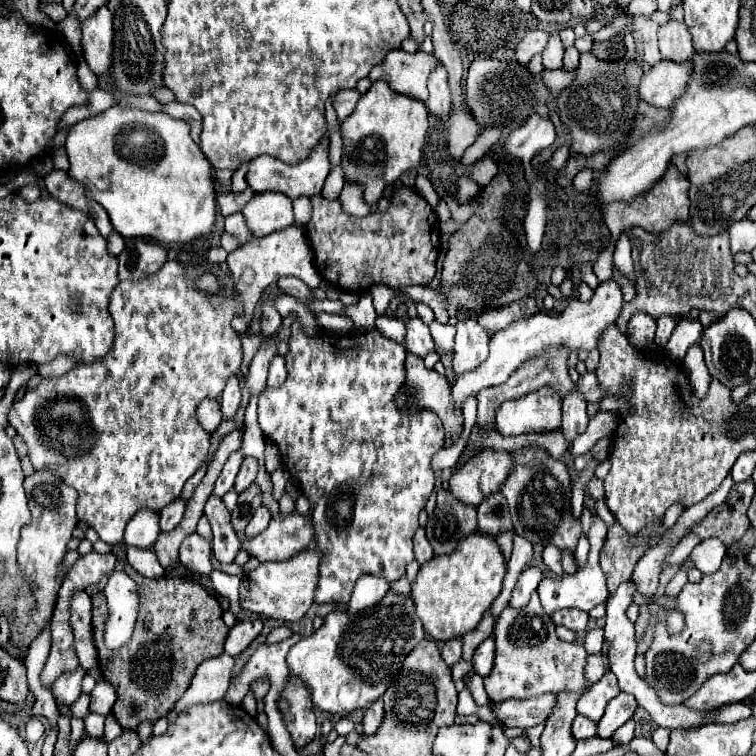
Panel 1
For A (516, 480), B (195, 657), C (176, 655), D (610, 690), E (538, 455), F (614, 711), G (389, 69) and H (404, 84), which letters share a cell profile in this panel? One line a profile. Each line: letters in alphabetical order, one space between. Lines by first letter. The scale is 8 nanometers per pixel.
A E
B C
D
F
G H

